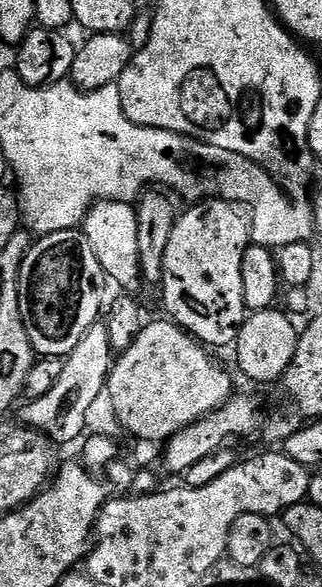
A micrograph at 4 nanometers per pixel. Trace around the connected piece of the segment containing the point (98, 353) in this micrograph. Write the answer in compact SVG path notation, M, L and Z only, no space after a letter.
M98 319L87 331L87 335L83 335L83 339L79 339L79 347L75 347L75 351L71 351L68 357L64 358L65 366L63 367L63 375L59 375L59 383L55 383L55 387L51 387L51 391L47 391L47 395L39 395L39 399L25 403L25 406L23 406L24 404L20 406L20 409L22 408L22 423L30 425L33 431L48 437L58 446L75 440L80 434L82 436L86 432L84 424L87 410L89 410L90 404L98 398L99 392L108 386L109 371L113 368L114 360L115 354L111 347L111 335L107 335L105 321Z

